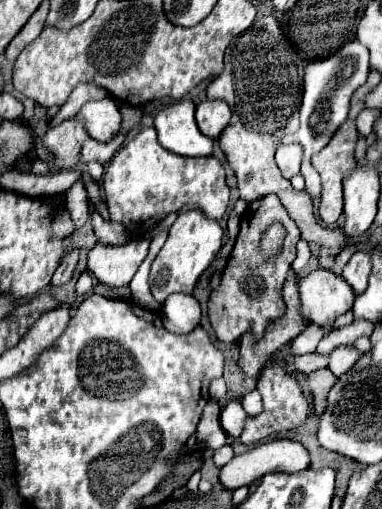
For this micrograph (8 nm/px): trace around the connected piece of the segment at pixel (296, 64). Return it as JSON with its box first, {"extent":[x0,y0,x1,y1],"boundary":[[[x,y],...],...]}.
{"extent":[206,16,346,270],"boundary":[[[264,16],[230,42],[224,56],[224,70],[208,84],[206,94],[210,100],[228,102],[232,110],[232,120],[220,134],[218,142],[230,168],[236,172],[240,198],[250,204],[268,194],[276,194],[288,208],[292,220],[296,220],[302,238],[318,246],[320,268],[330,270],[336,262],[336,256],[346,246],[342,230],[326,230],[316,224],[310,196],[306,192],[294,190],[292,184],[282,178],[274,162],[278,140],[284,134],[296,132],[300,128],[298,110],[302,100],[302,76],[304,60],[282,34],[278,20],[274,16]]]}

